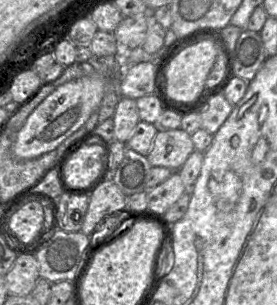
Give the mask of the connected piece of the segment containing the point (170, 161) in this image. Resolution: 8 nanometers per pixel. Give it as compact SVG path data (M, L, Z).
M181 128L159 130L147 155L152 166L179 171L190 154L195 151L191 135Z

